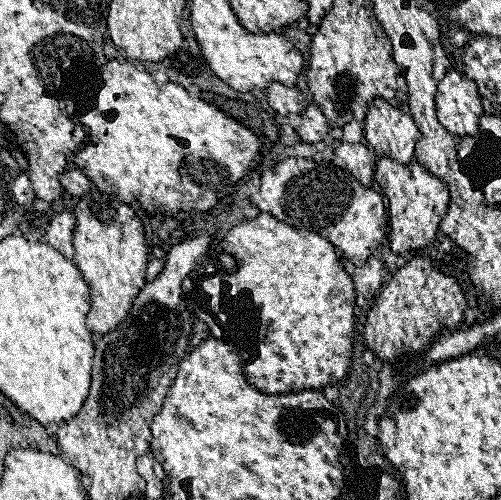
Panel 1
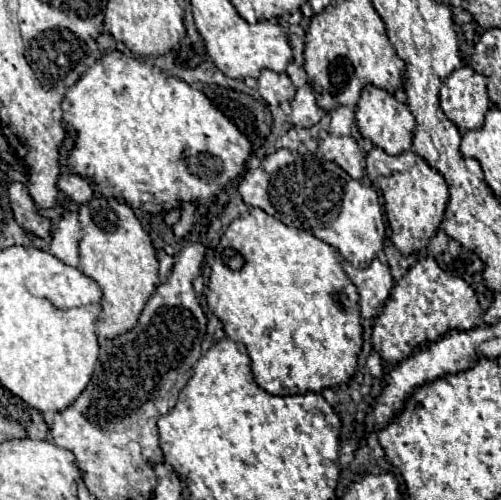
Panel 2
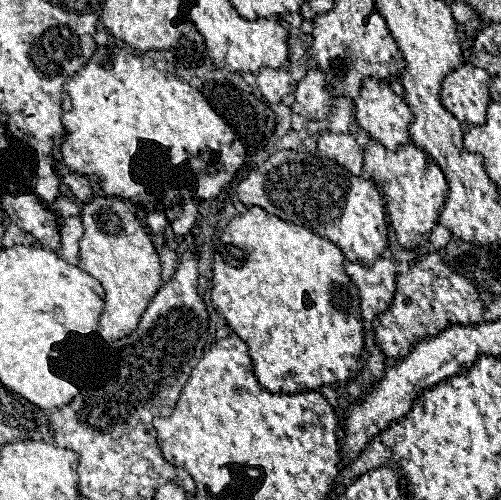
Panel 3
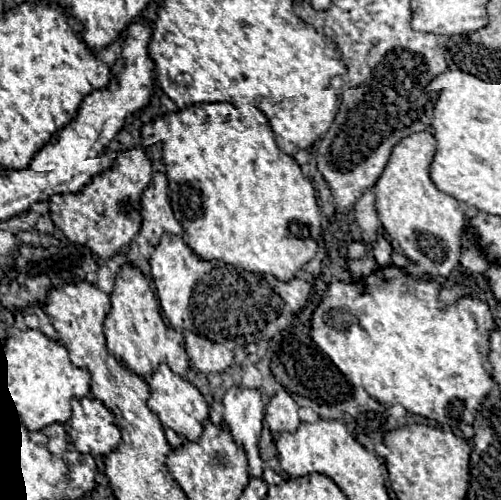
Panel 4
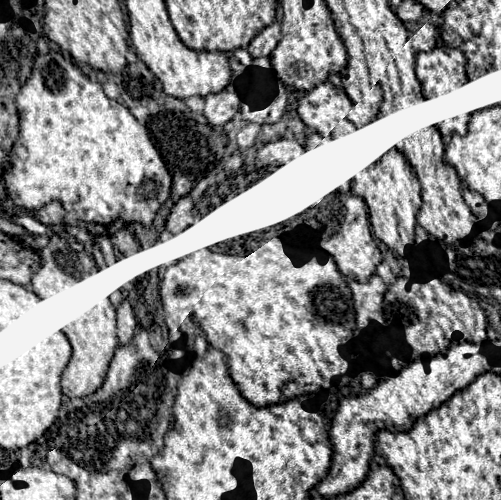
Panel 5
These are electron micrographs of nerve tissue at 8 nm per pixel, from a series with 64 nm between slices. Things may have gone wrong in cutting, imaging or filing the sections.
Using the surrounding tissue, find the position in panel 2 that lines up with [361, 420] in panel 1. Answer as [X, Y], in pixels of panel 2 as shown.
[359, 423]

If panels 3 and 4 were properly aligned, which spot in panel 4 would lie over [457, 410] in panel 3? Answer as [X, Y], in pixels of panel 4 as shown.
[40, 107]

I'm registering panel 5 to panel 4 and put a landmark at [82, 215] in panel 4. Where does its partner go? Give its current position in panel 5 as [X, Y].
[451, 320]

